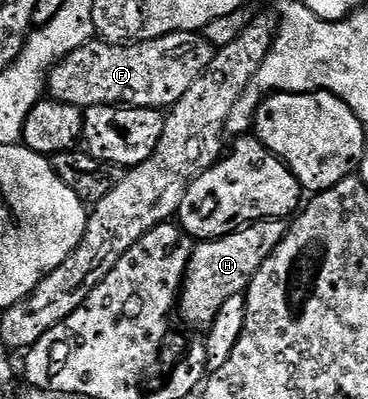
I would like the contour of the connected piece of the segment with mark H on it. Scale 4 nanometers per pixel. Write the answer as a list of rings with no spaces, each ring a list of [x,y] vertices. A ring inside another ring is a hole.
[[[265,218],[263,222],[251,222],[232,231],[223,238],[207,238],[195,245],[188,260],[186,279],[182,281],[182,291],[178,294],[177,313],[190,326],[209,328],[220,312],[220,306],[228,301],[228,296],[245,294],[250,289],[256,272],[268,256],[284,240],[287,223],[280,218]]]

